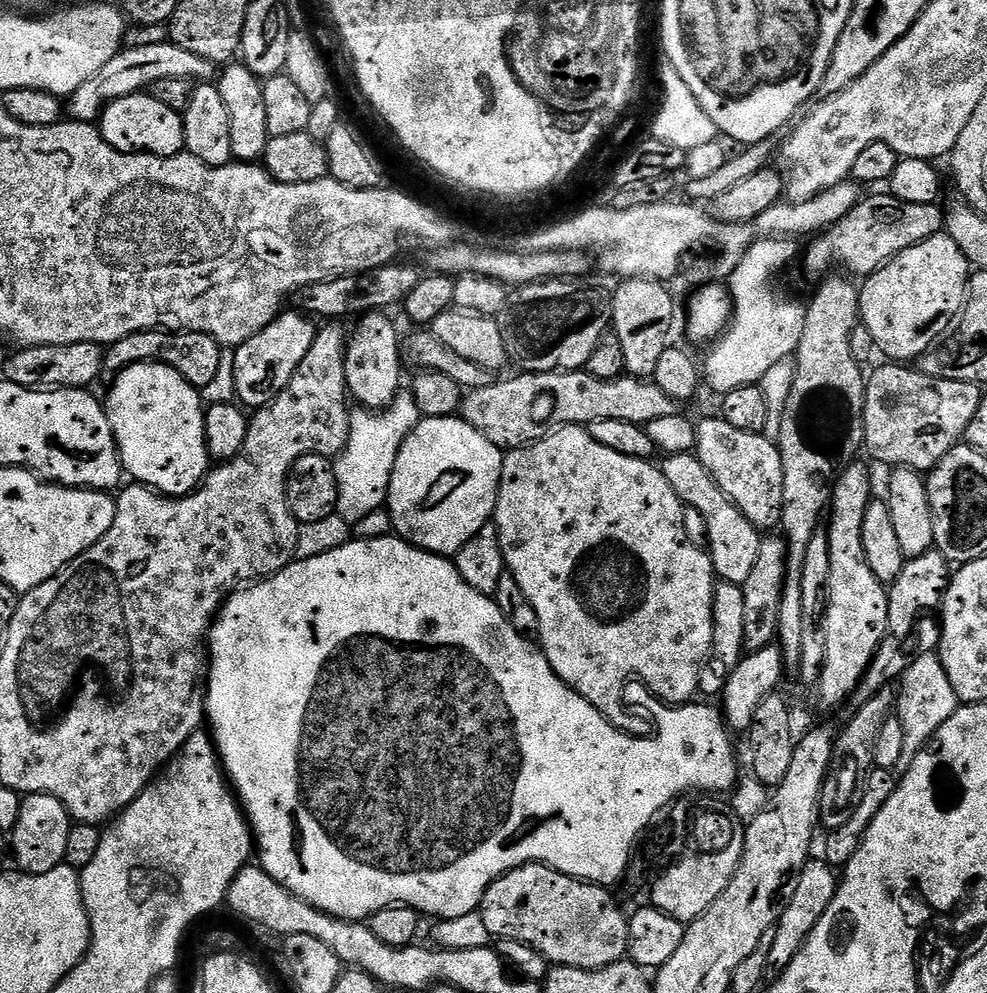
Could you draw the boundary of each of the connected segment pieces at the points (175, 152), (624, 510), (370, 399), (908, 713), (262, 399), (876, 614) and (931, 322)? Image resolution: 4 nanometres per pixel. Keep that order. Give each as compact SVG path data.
M137 94L118 98L106 105L98 119L102 138L120 152L148 152L151 156L179 156L185 151L184 117L162 106L151 94Z
M566 424L562 428L555 428L540 440L533 440L522 448L511 449L505 455L494 517L498 538L502 542L504 567L516 579L518 586L522 586L522 594L530 598L530 606L534 606L534 614L538 614L538 644L554 674L558 674L566 686L586 698L586 702L590 702L590 706L594 706L594 710L604 715L615 728L629 734L641 731L640 723L644 716L638 705L624 701L628 696L628 684L645 684L658 699L665 700L668 706L689 703L697 695L700 672L712 650L712 603L717 586L712 571L712 557L701 545L699 548L688 541L688 532L684 529L685 505L674 494L670 482L666 482L663 471L654 465L646 460L626 458L626 454L618 454L618 450L610 450L602 446L602 442L594 442L587 427Z
M383 311L361 315L351 329L348 349L344 355L348 395L361 409L383 410L389 408L394 398L401 395L400 368L402 369L402 336L387 320Z
M939 655L920 656L917 660L915 657L902 677L903 684L904 692L902 688L898 696L898 715L906 735L902 754L898 757L895 767L895 771L900 774L910 770L916 755L927 748L932 735L956 713L958 707L954 686L950 686L950 678L946 678L946 670L942 666Z
M281 311L276 320L270 322L270 326L266 326L266 330L254 334L254 338L250 338L235 349L233 358L235 399L249 409L266 407L287 386L290 378L294 378L294 370L302 366L302 358L306 358L306 354L310 354L310 346L314 346L317 325L312 325L313 321L299 311L288 311Z
M860 462L847 465L837 475L830 505L832 521L828 528L826 524L830 546L830 582L824 613L826 654L814 685L824 708L836 708L851 697L886 634L888 594L885 585L874 578L874 570L870 570L862 550L862 518L866 518L866 506L872 499L872 476Z
M947 234L931 236L902 250L863 281L861 321L889 361L919 361L935 340L949 331L948 319L959 317L968 299L969 279L970 265L954 239Z

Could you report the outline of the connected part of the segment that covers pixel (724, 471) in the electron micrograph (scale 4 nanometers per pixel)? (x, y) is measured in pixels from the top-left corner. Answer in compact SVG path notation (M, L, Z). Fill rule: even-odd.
M719 415L712 416L709 420L702 421L701 424L697 423L695 430L694 454L706 466L710 478L718 482L720 489L736 503L738 510L742 510L742 514L746 514L746 518L755 528L775 529L779 525L782 510L782 454L779 443L765 436L763 432L749 434L746 430L737 430Z

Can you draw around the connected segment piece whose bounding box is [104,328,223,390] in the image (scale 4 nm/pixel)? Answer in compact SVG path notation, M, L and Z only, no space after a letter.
M151 328L145 332L135 332L118 342L107 345L104 353L104 372L115 374L132 364L159 361L168 364L182 378L186 378L196 389L201 390L209 385L217 375L218 366L221 365L223 347L210 334L201 332L170 332Z

